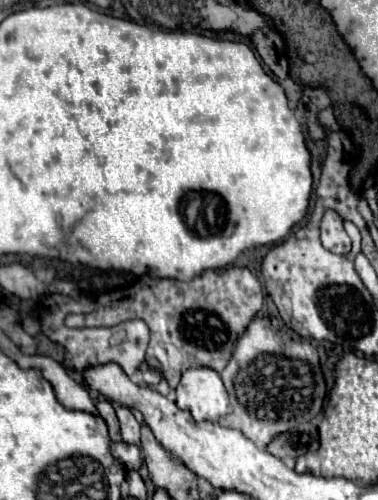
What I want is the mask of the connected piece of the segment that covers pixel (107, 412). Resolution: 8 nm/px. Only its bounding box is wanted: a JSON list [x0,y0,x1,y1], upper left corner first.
[96,399,122,441]

